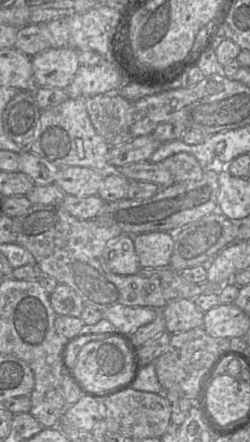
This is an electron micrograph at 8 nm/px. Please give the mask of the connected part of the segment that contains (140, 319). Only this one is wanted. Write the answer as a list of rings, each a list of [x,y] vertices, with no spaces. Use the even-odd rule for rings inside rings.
[[[115,305],[103,311],[103,318],[110,321],[117,332],[130,336],[138,328],[151,323],[158,315],[158,309],[152,307],[132,307]]]

